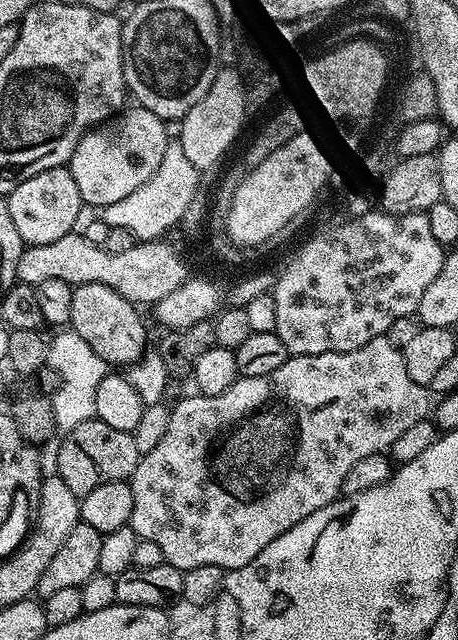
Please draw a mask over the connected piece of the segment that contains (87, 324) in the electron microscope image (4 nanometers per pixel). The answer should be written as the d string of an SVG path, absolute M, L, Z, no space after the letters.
M80 284L71 294L71 316L69 327L96 352L107 366L114 364L137 365L146 355L146 324L139 309L132 302L111 292L103 284Z

